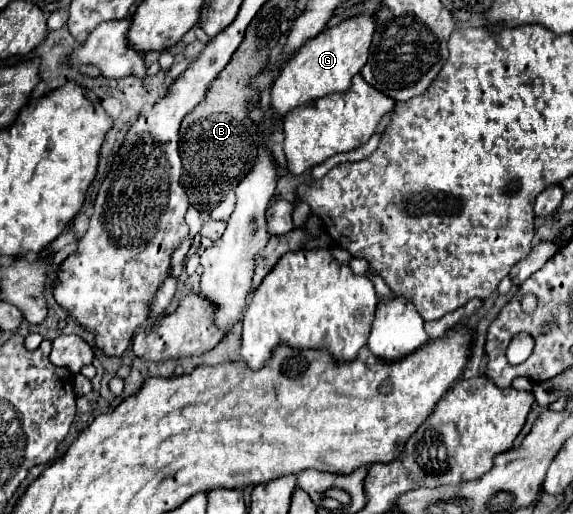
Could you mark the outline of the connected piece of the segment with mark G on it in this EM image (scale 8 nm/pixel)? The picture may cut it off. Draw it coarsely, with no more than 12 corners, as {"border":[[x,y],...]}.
{"border":[[354,16],[306,42],[270,90],[274,124],[348,92],[374,34]]}

